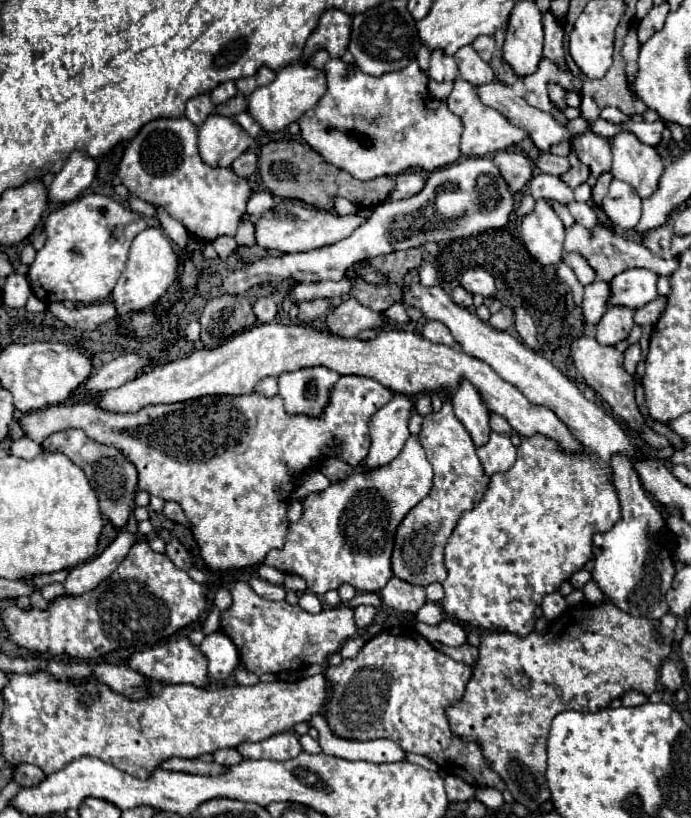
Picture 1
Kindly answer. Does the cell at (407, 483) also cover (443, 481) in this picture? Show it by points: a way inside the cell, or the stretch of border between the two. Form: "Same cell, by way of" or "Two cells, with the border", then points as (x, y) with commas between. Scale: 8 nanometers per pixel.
Two cells, with the border (391, 561), (394, 537), (398, 525), (404, 520), (410, 509), (418, 505), (432, 488), (432, 466), (426, 459), (418, 436)

